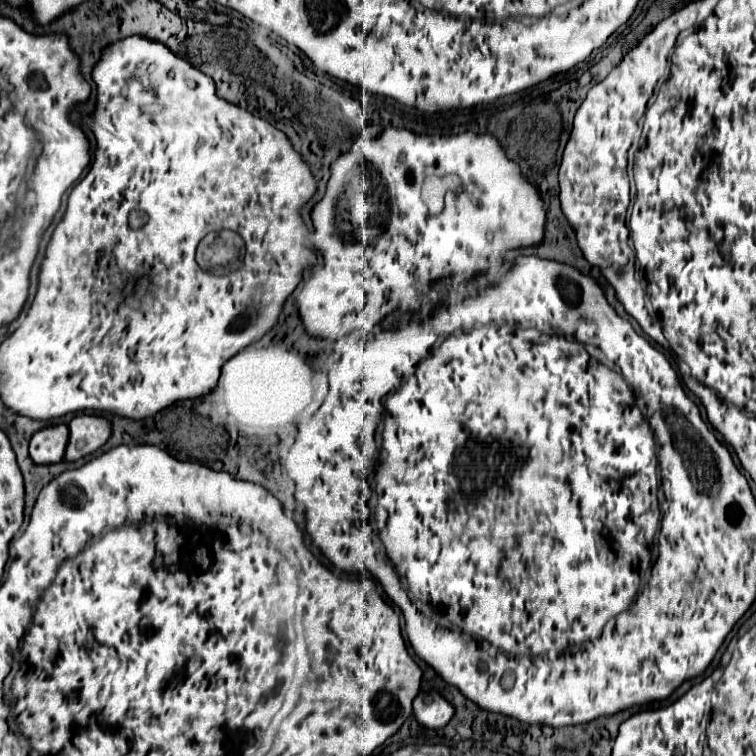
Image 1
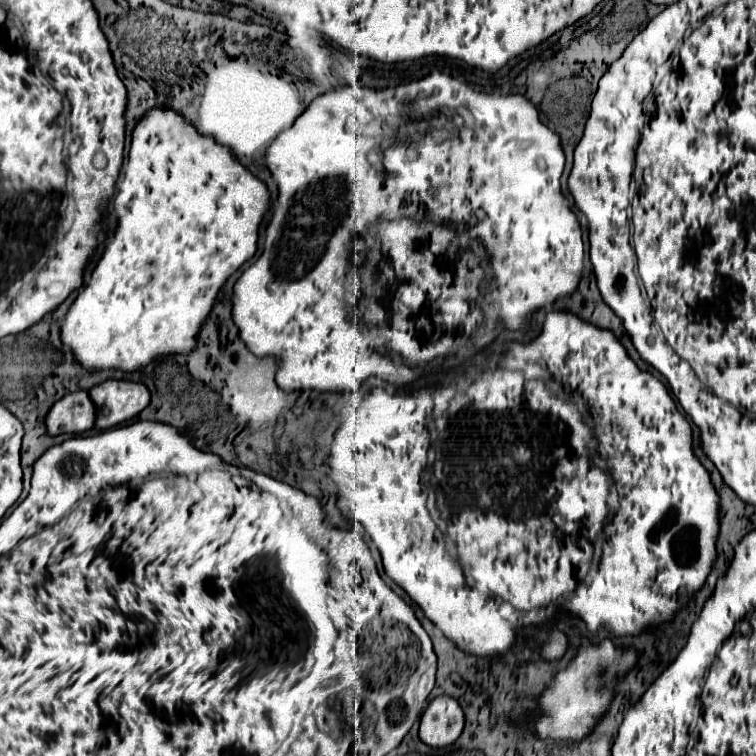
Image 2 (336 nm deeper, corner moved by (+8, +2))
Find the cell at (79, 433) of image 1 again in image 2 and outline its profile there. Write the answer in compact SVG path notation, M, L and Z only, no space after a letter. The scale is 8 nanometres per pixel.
M107 379L107 383L95 385L89 395L97 407L95 429L109 429L135 417L151 399L151 393L143 383L125 379Z

